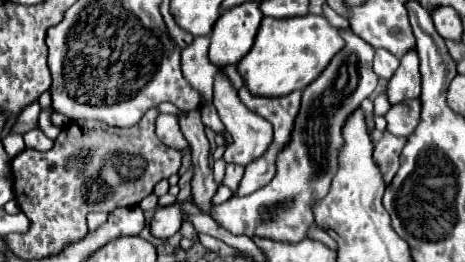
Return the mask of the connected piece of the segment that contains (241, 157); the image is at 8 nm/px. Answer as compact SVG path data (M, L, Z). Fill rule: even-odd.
M217 74L215 76L215 90L213 90L213 104L219 112L219 118L227 130L227 134L231 134L233 144L225 148L223 160L225 164L239 164L239 166L247 166L251 162L255 162L259 156L263 156L267 152L267 148L273 142L273 128L267 120L261 120L261 116L253 114L245 104L241 104L237 92L231 88L231 84L227 82L225 76Z

